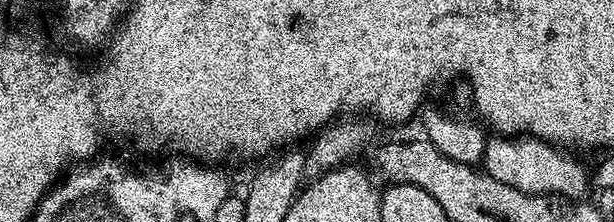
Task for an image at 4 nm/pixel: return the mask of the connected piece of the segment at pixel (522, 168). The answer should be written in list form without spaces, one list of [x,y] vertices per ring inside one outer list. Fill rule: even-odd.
[[[495,136],[488,141],[485,170],[501,184],[517,188],[526,194],[550,194],[564,200],[579,200],[589,186],[589,170],[570,158],[560,147],[530,136]]]

